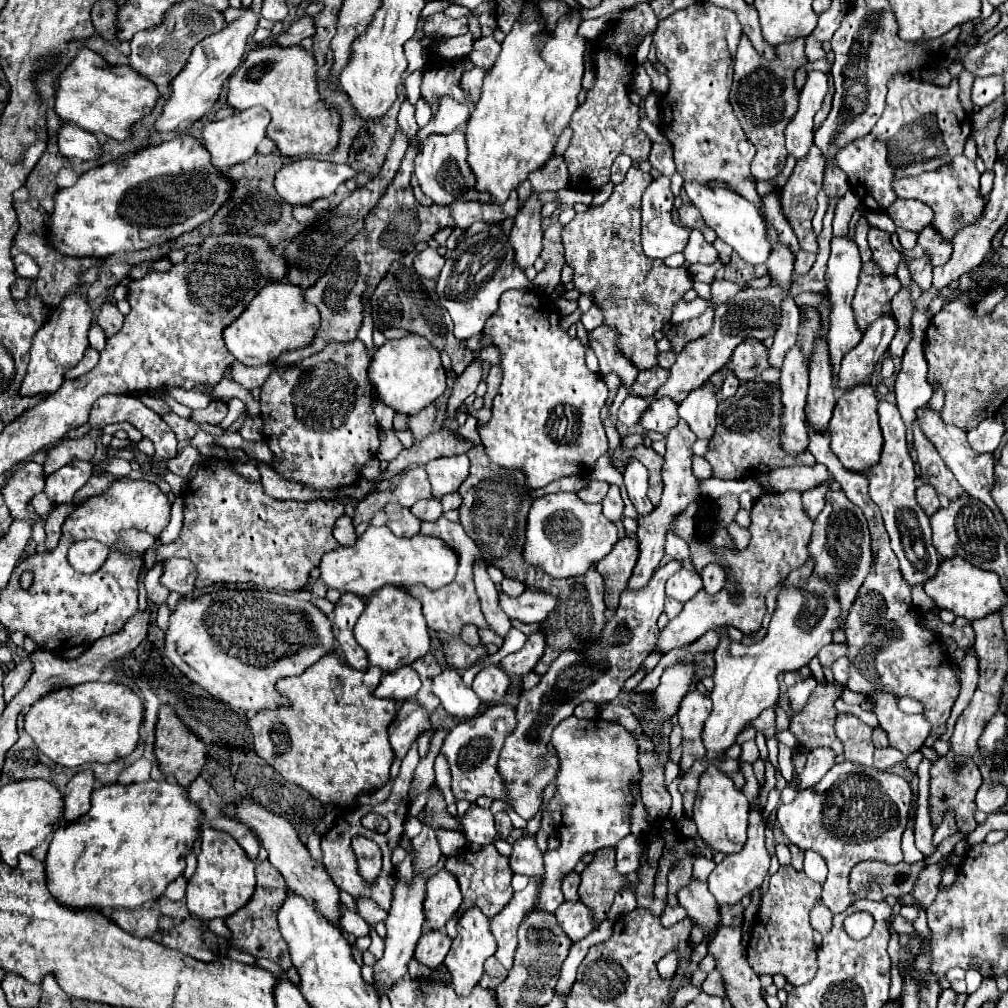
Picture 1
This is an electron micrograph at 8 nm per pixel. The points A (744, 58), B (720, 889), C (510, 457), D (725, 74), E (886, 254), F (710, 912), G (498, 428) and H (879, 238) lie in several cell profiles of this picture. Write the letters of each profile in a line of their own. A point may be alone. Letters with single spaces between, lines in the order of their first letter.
A
B
C G
D
E H
F

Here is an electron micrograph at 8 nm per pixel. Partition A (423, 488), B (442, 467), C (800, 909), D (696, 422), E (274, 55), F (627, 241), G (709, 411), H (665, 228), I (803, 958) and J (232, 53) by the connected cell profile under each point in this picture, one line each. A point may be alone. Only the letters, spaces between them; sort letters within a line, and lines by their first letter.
A
B
C I
D G
E
F
H
J

